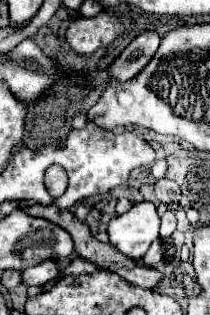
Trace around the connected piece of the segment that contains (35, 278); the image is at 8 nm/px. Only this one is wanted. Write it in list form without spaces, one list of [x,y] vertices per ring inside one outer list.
[[[45,260],[43,264],[25,268],[23,274],[21,274],[23,276],[21,284],[25,284],[25,286],[43,286],[47,282],[53,282],[57,274],[59,274],[57,264],[53,260]]]

